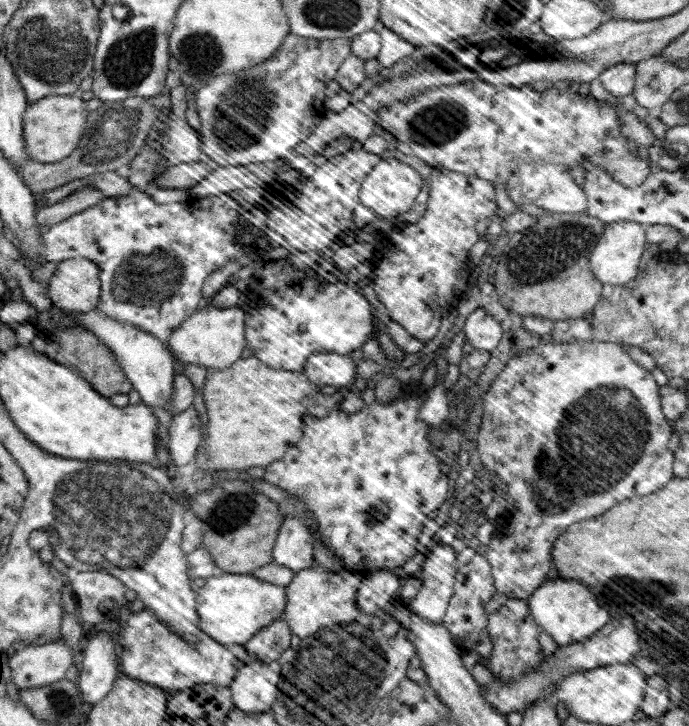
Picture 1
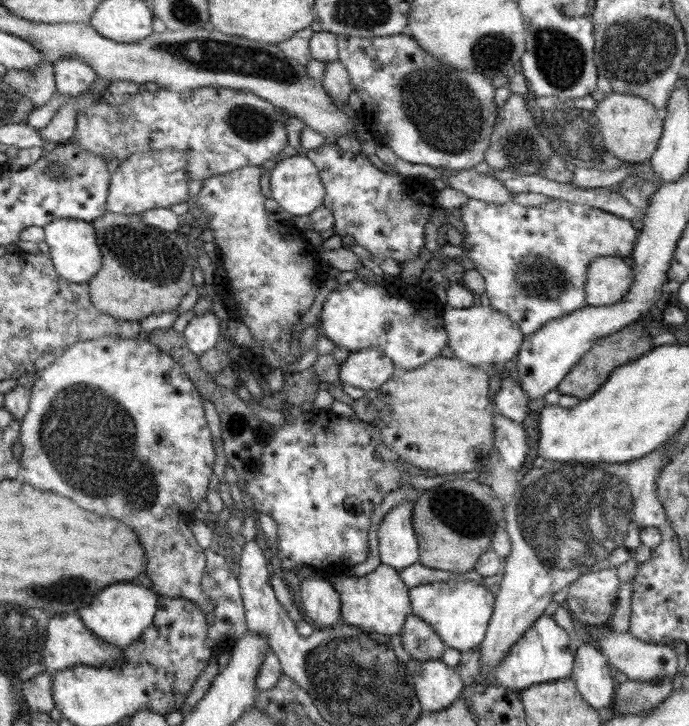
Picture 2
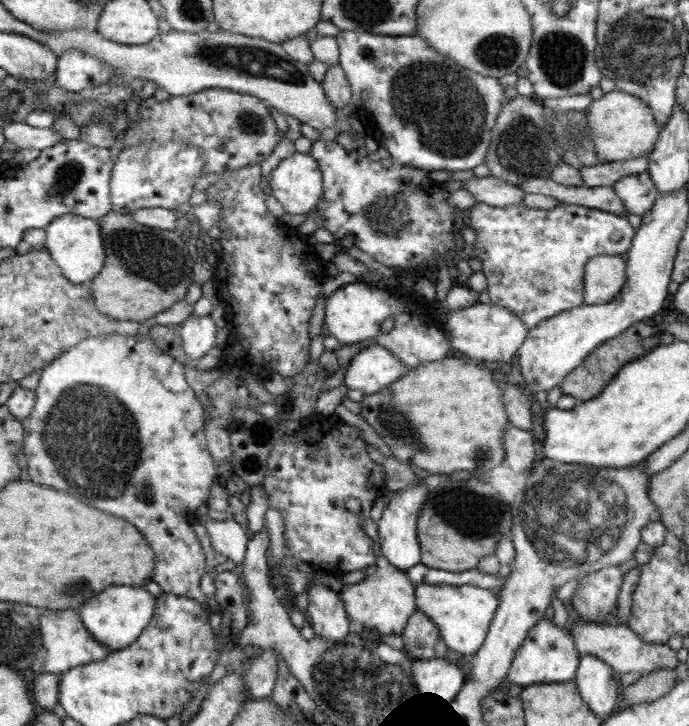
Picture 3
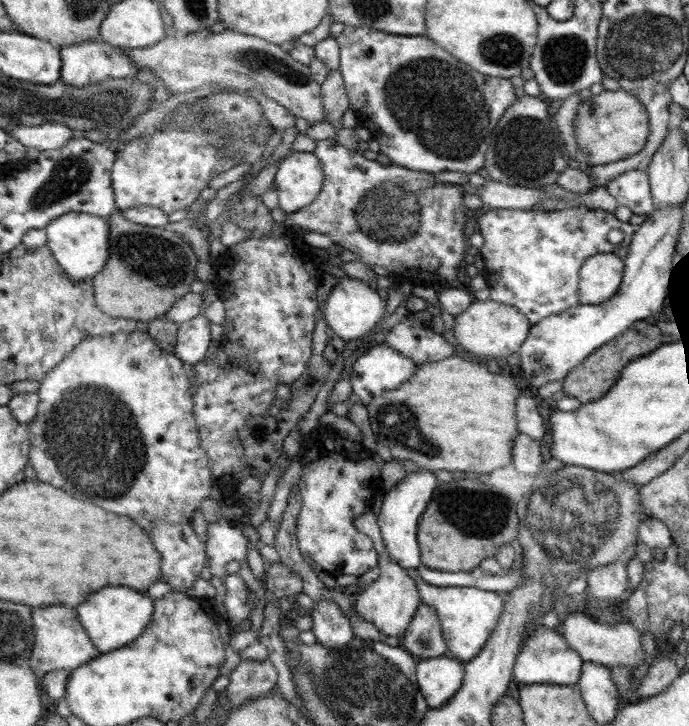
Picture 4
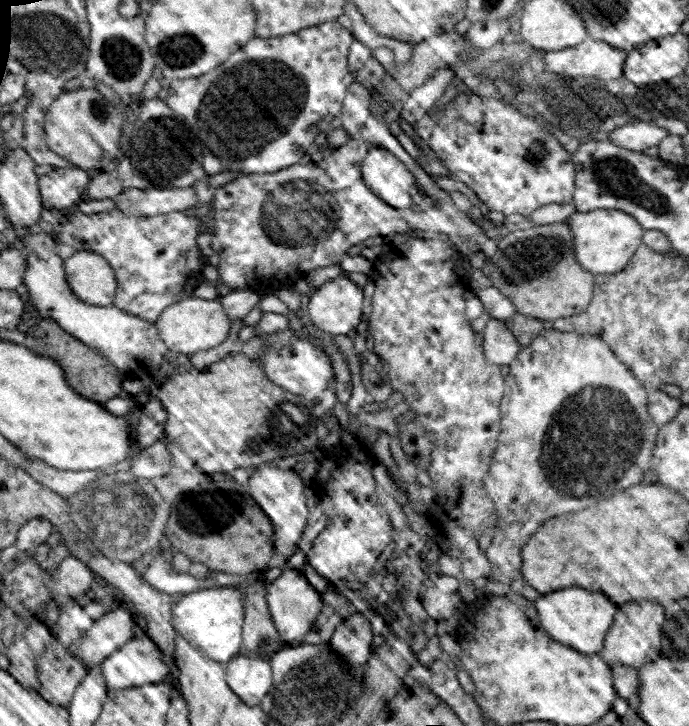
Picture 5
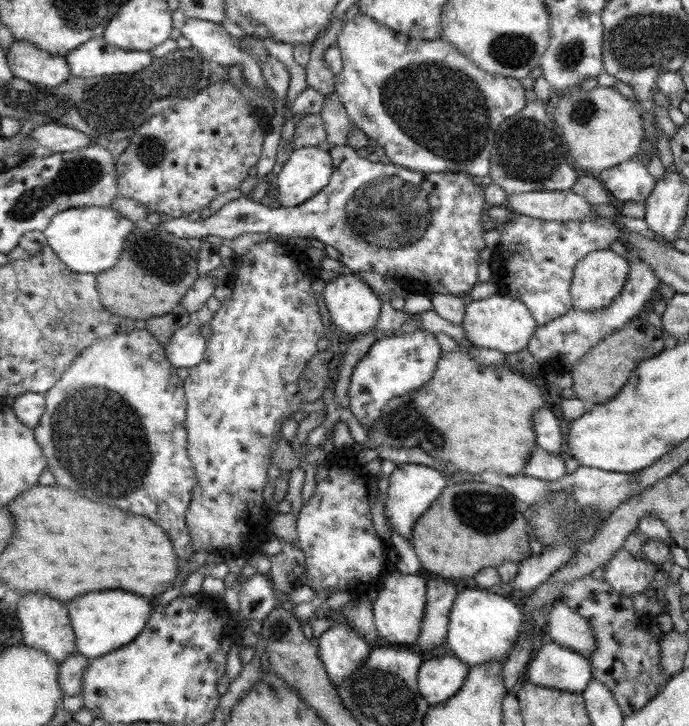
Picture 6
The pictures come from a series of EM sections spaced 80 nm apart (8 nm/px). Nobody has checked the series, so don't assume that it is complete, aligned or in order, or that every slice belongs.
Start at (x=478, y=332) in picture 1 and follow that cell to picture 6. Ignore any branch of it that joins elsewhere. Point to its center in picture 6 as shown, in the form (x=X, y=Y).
(x=187, y=348)

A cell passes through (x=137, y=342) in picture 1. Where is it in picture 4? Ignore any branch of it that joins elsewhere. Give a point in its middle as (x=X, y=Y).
(x=558, y=344)

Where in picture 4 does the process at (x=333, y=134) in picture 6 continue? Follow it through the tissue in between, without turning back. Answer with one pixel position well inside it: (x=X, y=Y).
(x=336, y=99)

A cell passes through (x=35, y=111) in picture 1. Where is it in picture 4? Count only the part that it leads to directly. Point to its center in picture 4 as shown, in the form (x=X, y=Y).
(x=609, y=127)

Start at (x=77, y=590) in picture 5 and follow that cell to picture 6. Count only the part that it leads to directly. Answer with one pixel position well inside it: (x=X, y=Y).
(x=627, y=575)

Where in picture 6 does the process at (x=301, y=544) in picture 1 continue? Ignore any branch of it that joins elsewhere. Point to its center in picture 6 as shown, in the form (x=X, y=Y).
(x=412, y=488)

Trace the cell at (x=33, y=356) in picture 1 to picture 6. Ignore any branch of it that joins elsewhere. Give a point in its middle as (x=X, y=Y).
(x=672, y=398)

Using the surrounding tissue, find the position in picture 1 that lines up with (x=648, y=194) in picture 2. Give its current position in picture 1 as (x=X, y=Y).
(x=40, y=194)

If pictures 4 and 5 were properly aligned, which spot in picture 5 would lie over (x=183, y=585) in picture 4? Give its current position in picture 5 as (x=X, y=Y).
(x=505, y=585)

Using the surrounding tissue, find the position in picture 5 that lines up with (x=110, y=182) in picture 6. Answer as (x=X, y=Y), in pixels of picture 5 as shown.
(x=578, y=182)

